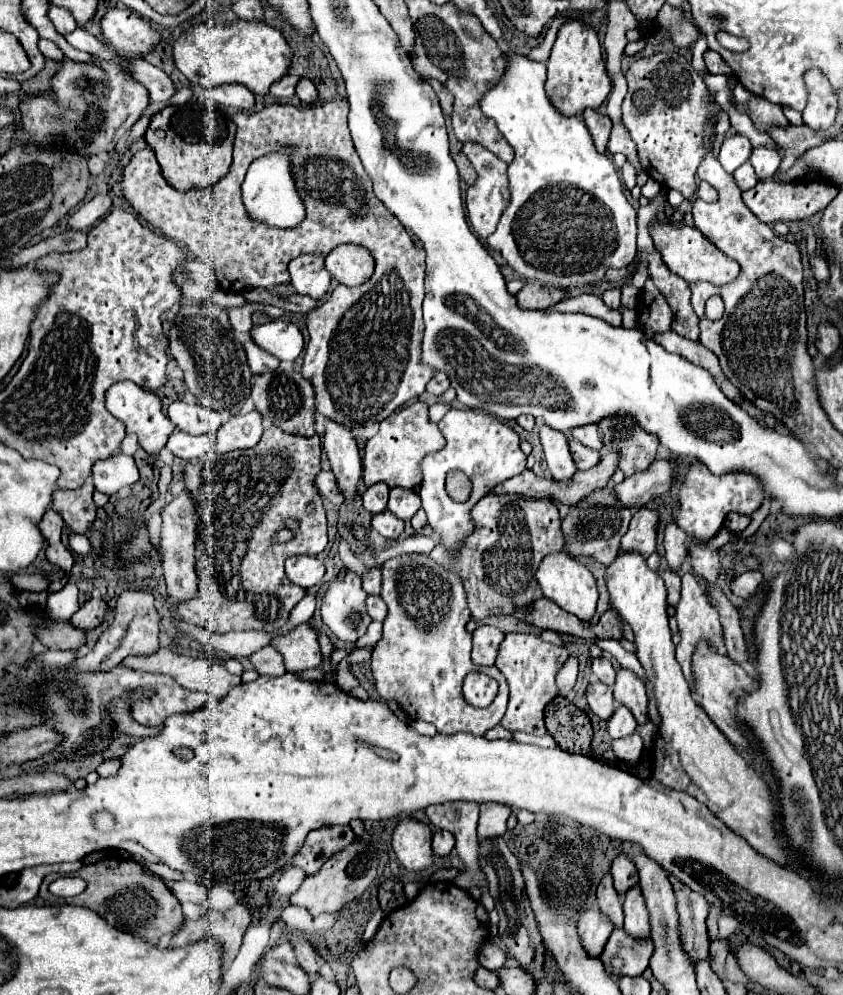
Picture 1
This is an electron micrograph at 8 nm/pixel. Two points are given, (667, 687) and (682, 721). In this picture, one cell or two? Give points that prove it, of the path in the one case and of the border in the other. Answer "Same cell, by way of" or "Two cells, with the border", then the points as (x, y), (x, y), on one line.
Same cell, by way of (673, 705)

